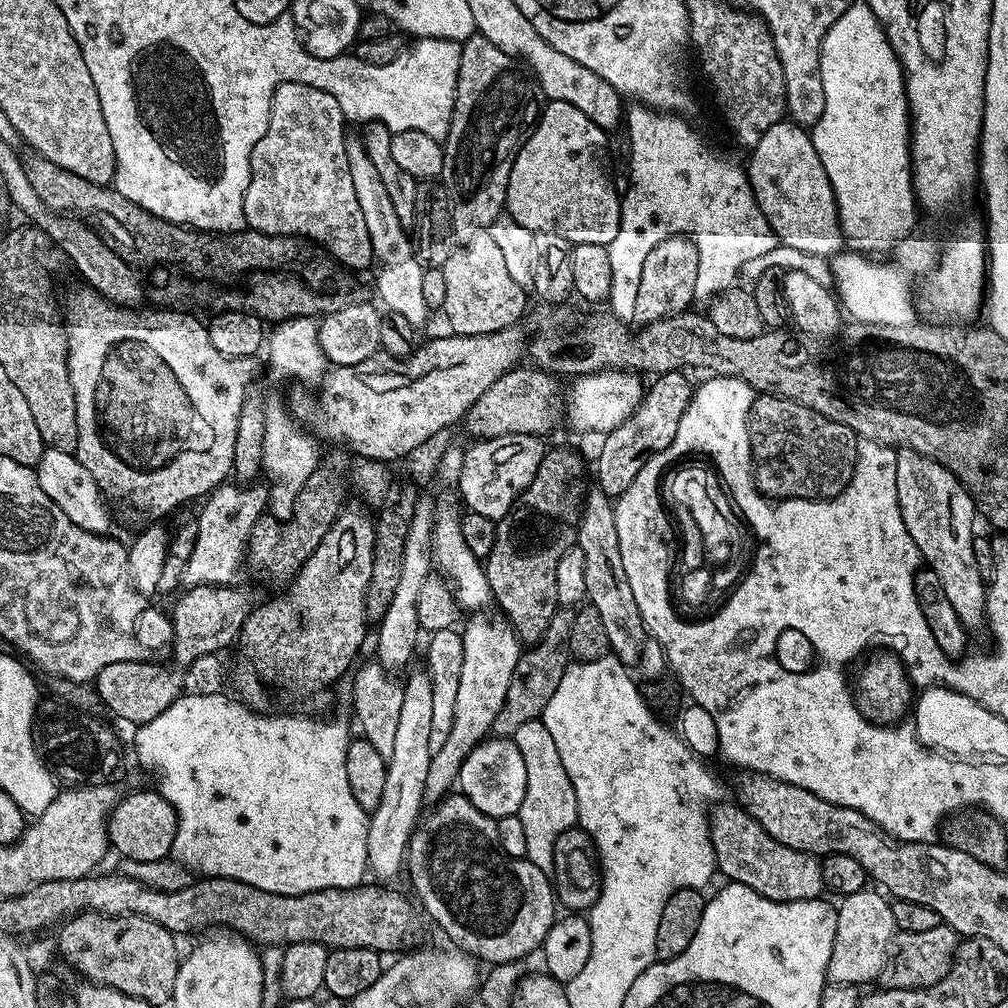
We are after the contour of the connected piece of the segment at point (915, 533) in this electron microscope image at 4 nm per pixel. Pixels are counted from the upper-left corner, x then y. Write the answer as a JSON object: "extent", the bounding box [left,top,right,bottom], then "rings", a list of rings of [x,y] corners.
{"extent":[896,448,986,630],"rings":[[[896,448],[896,493],[902,522],[918,546],[923,563],[938,574],[950,606],[964,627],[975,630],[986,620],[986,576],[974,558],[972,539],[978,513],[972,495],[946,466],[913,448]]]}

